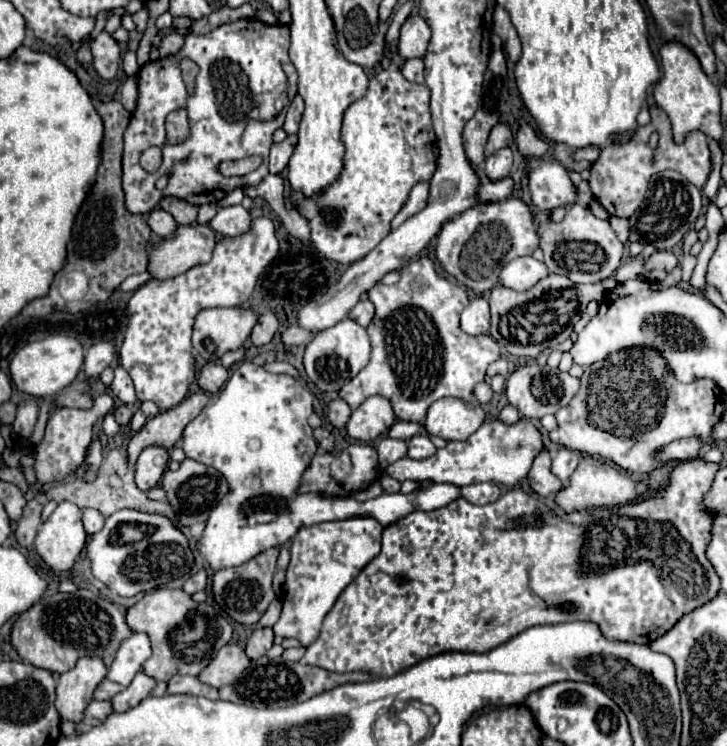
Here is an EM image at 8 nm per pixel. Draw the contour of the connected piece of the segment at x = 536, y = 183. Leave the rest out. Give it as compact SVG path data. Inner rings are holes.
M541 160L529 170L531 200L539 210L553 210L563 204L573 204L577 198L569 172L555 160Z

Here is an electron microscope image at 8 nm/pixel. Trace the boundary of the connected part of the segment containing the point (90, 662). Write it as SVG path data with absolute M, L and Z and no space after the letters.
M85 656L79 658L75 668L63 672L57 680L57 712L63 720L81 724L87 704L93 700L93 690L107 676L107 668L101 658Z

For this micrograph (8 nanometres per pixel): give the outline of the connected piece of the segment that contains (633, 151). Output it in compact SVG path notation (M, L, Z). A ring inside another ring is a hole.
M655 106L655 108L651 108L651 124L641 126L629 144L609 146L609 148L601 150L597 162L591 166L589 186L591 186L595 200L611 216L629 218L643 202L651 176L655 176L663 170L675 170L675 172L683 174L697 188L703 188L707 182L707 176L711 172L711 158L709 158L709 148L707 148L707 136L703 136L703 132L695 132L695 136L691 136L691 140L687 140L687 144L677 146L671 140L671 124L667 124L667 114L659 106ZM653 132L659 134L659 146L655 150L649 148L649 136Z

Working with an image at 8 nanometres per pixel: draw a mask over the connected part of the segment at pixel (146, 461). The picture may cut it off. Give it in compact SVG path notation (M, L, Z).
M149 446L145 448L139 458L137 458L137 464L135 464L135 484L145 492L149 488L153 488L165 468L167 468L167 462L169 462L169 454L165 448L161 446Z

